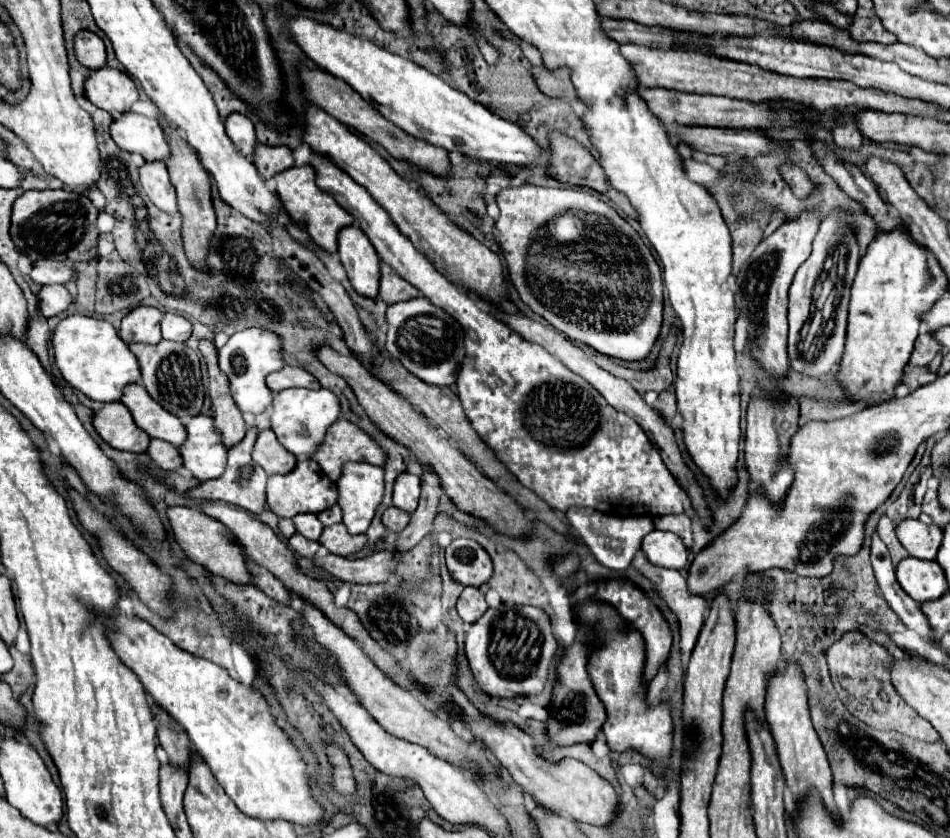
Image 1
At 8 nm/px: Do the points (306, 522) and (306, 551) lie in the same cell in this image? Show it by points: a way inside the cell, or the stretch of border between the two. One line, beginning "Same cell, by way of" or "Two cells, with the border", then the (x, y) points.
Two cells, with the border (296, 532), (303, 535), (305, 539), (310, 539), (311, 541), (318, 542)

